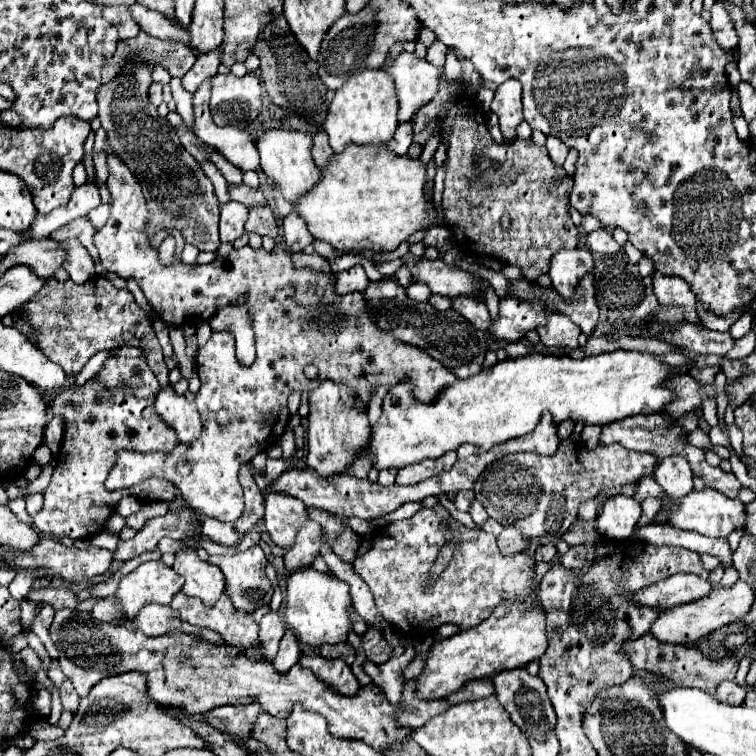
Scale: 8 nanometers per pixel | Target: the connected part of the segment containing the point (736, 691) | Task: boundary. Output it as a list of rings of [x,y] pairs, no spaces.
[[[724,682],[716,692],[716,700],[730,706],[740,706],[744,702],[744,696],[746,692],[736,682]]]

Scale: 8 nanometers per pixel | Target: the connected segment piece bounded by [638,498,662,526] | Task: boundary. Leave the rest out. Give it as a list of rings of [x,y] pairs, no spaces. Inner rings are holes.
[[[646,498],[644,502],[642,502],[642,518],[640,518],[640,522],[638,522],[638,526],[646,526],[646,524],[650,524],[652,522],[652,518],[660,512],[660,502],[656,500],[656,498]]]

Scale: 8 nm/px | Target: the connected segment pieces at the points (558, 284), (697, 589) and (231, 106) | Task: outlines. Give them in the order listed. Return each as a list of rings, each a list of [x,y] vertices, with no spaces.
[[[586,248],[574,250],[560,250],[552,258],[548,276],[552,278],[552,288],[566,300],[570,300],[576,292],[580,280],[594,272],[594,258],[592,252]]]
[[[674,574],[666,580],[662,580],[660,584],[654,584],[646,590],[636,592],[630,598],[638,600],[644,606],[666,610],[672,606],[700,600],[700,598],[708,596],[710,590],[712,590],[712,584],[708,580],[702,580],[694,574]]]
[[[216,74],[212,82],[212,118],[218,126],[248,128],[262,112],[262,86],[256,74],[236,78]]]

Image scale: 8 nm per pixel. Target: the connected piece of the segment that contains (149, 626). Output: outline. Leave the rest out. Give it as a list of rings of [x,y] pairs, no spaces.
[[[148,604],[148,608],[144,608],[136,620],[132,620],[132,628],[140,630],[148,636],[160,636],[170,628],[178,628],[180,626],[178,618],[166,620],[166,608],[170,608],[170,606]]]

